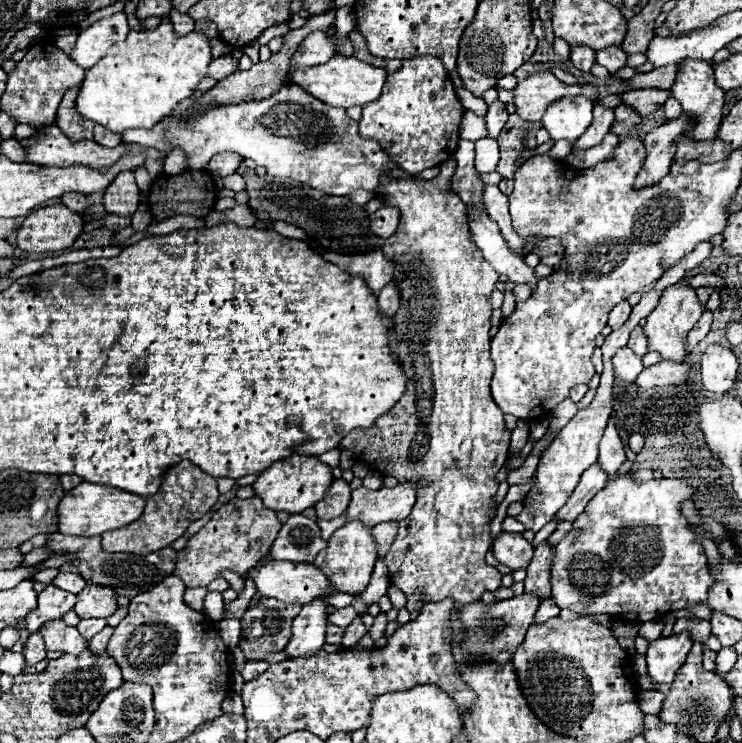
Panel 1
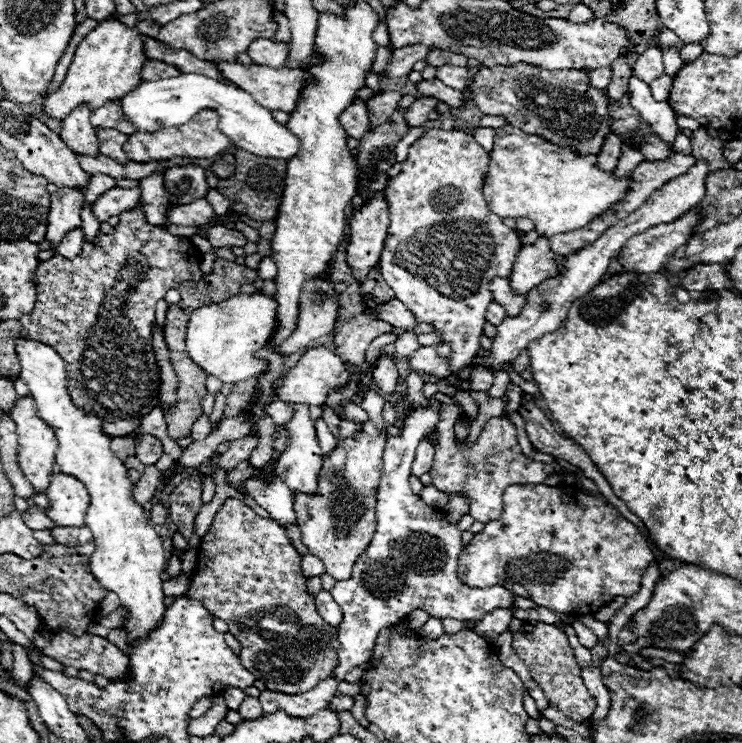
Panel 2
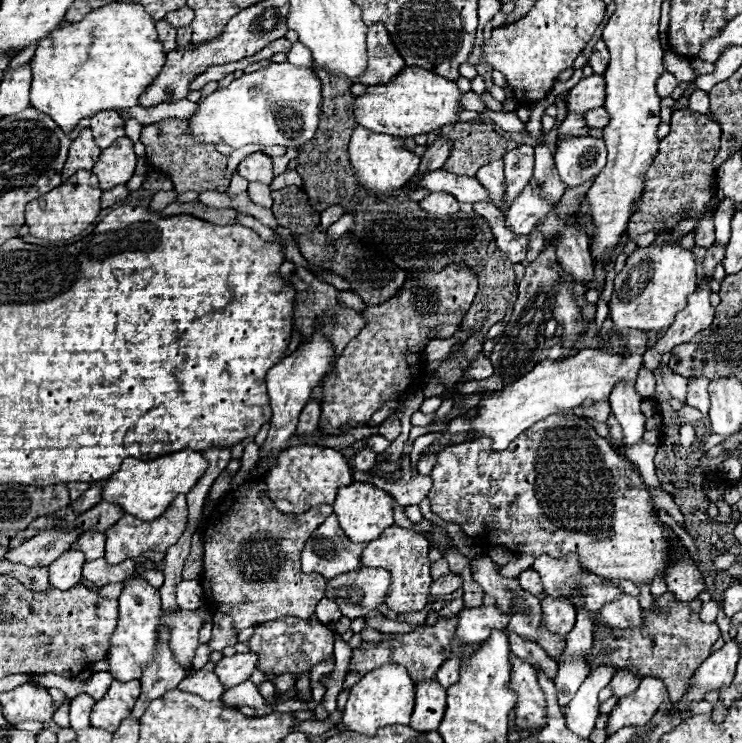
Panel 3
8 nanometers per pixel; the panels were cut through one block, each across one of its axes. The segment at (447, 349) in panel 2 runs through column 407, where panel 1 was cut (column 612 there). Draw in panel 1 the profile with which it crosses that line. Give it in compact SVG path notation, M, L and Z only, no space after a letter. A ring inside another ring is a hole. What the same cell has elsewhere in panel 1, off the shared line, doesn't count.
M620 348L614 358L612 358L612 364L614 364L614 372L618 378L622 378L624 382L636 382L638 374L644 370L644 364L642 360L628 348Z

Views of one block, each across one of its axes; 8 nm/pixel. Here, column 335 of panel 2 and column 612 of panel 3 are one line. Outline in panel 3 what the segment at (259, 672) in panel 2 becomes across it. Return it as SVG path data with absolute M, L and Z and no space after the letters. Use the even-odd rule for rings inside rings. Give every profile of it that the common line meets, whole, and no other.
M664 592L658 598L652 598L656 608L642 610L644 624L638 628L602 628L592 642L592 650L588 652L588 668L590 672L598 666L612 666L614 670L630 670L636 676L652 676L660 678L666 688L670 700L676 704L684 698L686 690L692 686L692 676L696 668L710 656L712 644L720 638L720 628L716 622L702 622L700 610L702 600L696 598L692 602L680 602L672 592ZM602 654L608 654L602 658Z

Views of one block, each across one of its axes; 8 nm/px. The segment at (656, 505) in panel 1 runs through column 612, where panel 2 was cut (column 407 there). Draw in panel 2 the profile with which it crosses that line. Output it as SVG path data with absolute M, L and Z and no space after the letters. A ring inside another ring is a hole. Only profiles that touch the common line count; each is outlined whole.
M430 396L428 402L428 408L418 408L408 416L402 436L388 438L382 480L376 494L376 534L364 554L356 560L352 578L338 580L330 590L344 614L344 620L338 626L340 662L334 670L338 680L344 680L344 674L354 666L368 662L380 630L398 624L412 610L420 608L436 618L480 620L494 608L514 606L516 596L504 586L470 588L458 578L458 556L464 550L462 532L446 522L442 512L424 504L424 500L410 488L408 476L416 448L422 436L440 420L442 402L436 400L436 396Z

